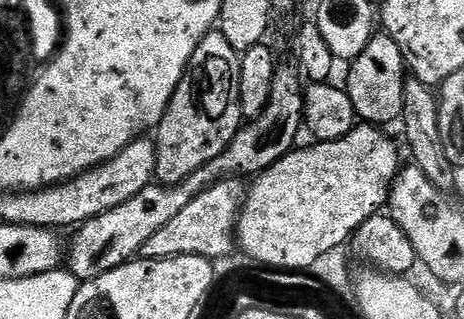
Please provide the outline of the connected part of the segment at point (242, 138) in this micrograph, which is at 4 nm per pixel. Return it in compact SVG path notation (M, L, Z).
M280 62L273 77L273 93L269 105L256 119L244 122L233 141L221 155L209 165L197 169L185 181L172 187L152 185L141 189L133 201L125 201L125 205L117 205L117 209L109 209L109 213L101 213L101 217L93 217L89 221L79 224L75 235L69 239L69 246L65 251L65 267L81 281L96 279L123 263L129 263L142 252L145 241L163 228L193 197L197 197L207 187L220 183L223 179L232 177L254 177L269 169L281 157L285 157L300 142L299 130L304 130L303 122L303 92L305 90L301 71L294 62Z

